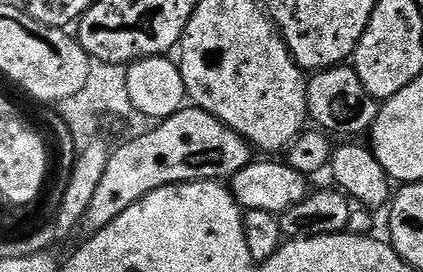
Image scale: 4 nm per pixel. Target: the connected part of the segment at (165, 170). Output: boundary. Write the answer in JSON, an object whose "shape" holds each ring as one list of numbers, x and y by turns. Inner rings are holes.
{"shape":[[183,106,175,115,169,115,168,118,158,122,144,137,136,140,126,139,119,147,115,146,111,150,110,160,104,169,104,177,100,177,100,186,96,188,96,194,92,197,86,215,81,221,81,230,86,230,86,233,104,230,109,223,116,221,116,217,120,217,120,213,124,213,124,209,136,205,136,201,148,197,148,193,173,183,191,183,201,179,229,181,236,173,240,173,240,169,244,169,252,162,250,154,252,154,251,145,240,133,236,133,201,107]]}

